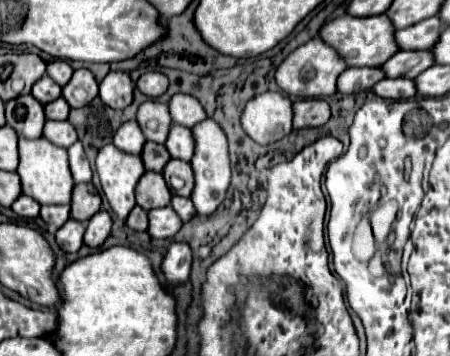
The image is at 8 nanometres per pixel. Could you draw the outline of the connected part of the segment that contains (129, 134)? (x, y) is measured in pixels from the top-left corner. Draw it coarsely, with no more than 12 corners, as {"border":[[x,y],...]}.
{"border":[[136,120],[124,122],[112,144],[130,154],[140,154],[144,136]]}

